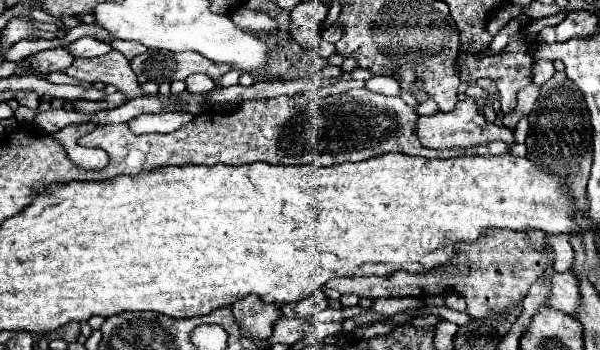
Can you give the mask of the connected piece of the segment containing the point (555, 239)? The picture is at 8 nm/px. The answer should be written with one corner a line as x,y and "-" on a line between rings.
560,233
560,235
546,235
546,239
550,241
550,247
556,255
556,261
554,261
554,269
560,271
560,269
570,269
572,267
572,261
574,261
574,251
568,243
570,235
568,233

